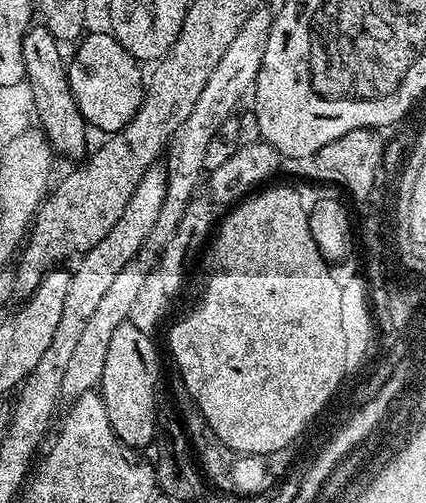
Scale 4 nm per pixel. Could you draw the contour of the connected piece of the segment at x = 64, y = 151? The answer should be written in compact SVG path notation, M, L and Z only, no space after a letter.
M44 25L30 26L28 33L23 37L23 61L25 62L25 79L34 91L34 109L36 118L39 120L40 130L45 132L49 139L49 146L58 156L66 155L69 159L84 160L87 155L85 146L89 143L90 132L83 113L79 113L79 105L75 105L75 97L69 88L69 68L66 56L61 56L62 44L57 42L56 37L47 30Z

